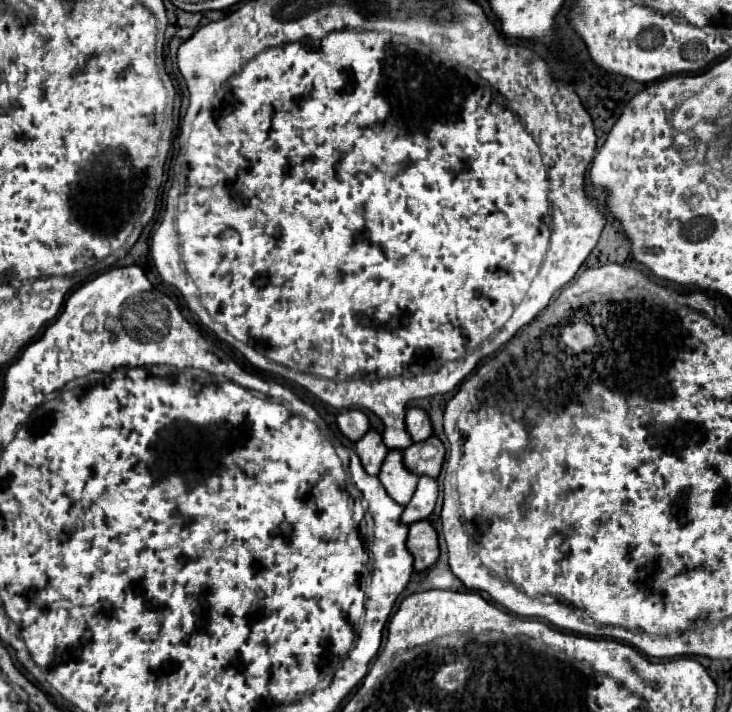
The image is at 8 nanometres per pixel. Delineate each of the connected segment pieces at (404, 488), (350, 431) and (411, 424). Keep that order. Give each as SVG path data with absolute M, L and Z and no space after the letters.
M400 449L388 451L378 479L382 481L386 493L400 505L406 505L412 499L418 483L418 477L414 477L414 473L406 473L406 467L402 465Z
M360 409L342 411L336 421L338 421L338 427L340 427L342 435L346 435L350 441L358 441L370 429L368 417Z
M410 407L406 413L406 427L412 435L412 441L424 441L432 435L430 415L420 407Z

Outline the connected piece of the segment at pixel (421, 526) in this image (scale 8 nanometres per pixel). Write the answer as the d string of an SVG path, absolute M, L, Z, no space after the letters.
M424 519L424 521L412 523L406 545L414 555L414 571L424 571L438 561L438 555L440 555L438 535L430 521Z

